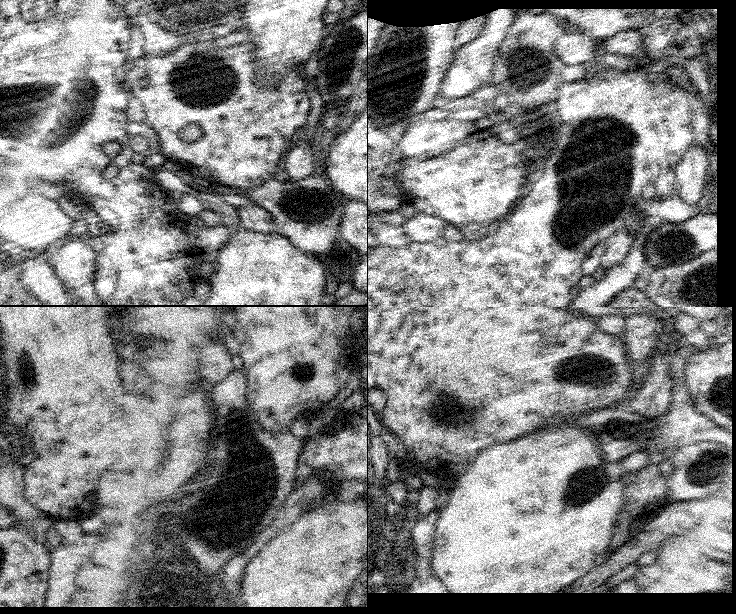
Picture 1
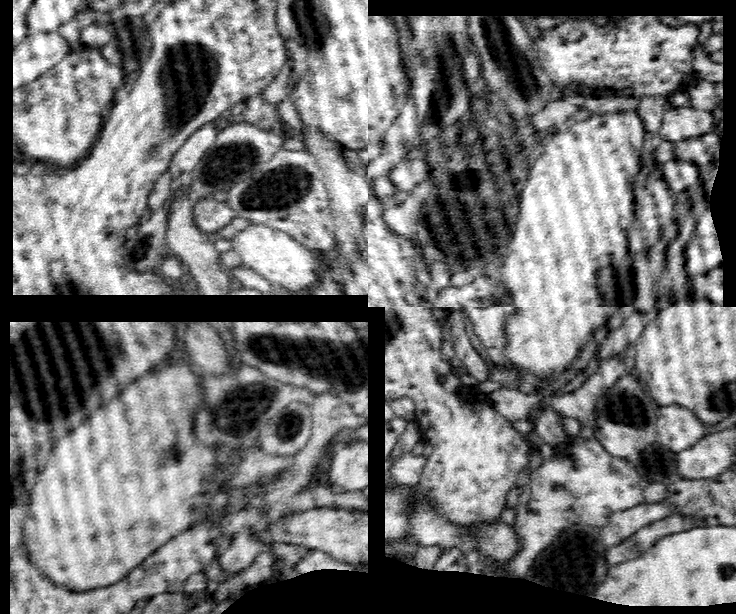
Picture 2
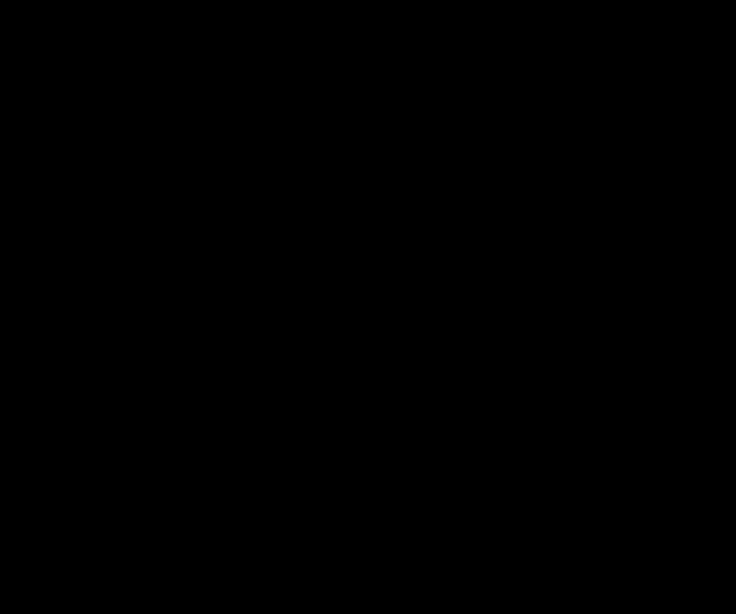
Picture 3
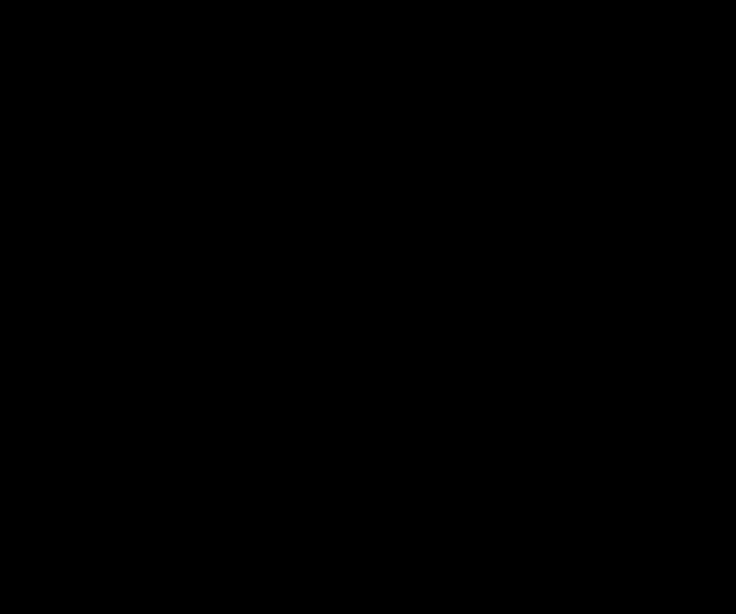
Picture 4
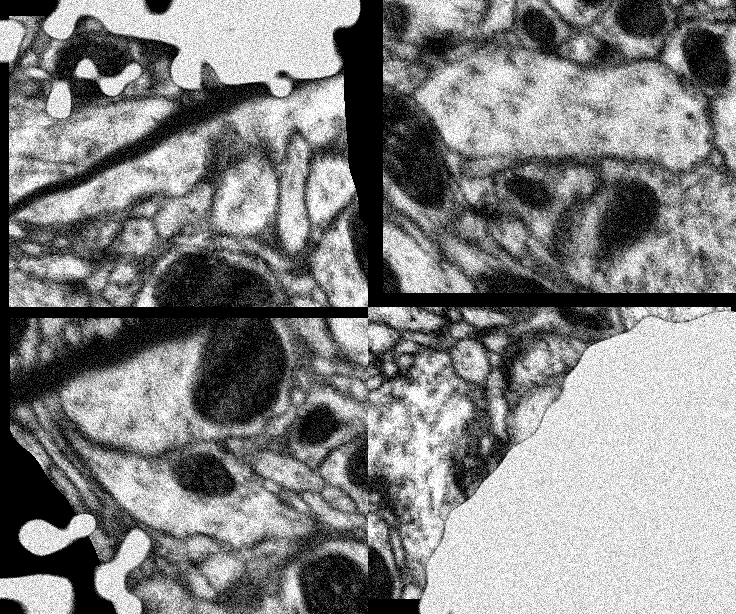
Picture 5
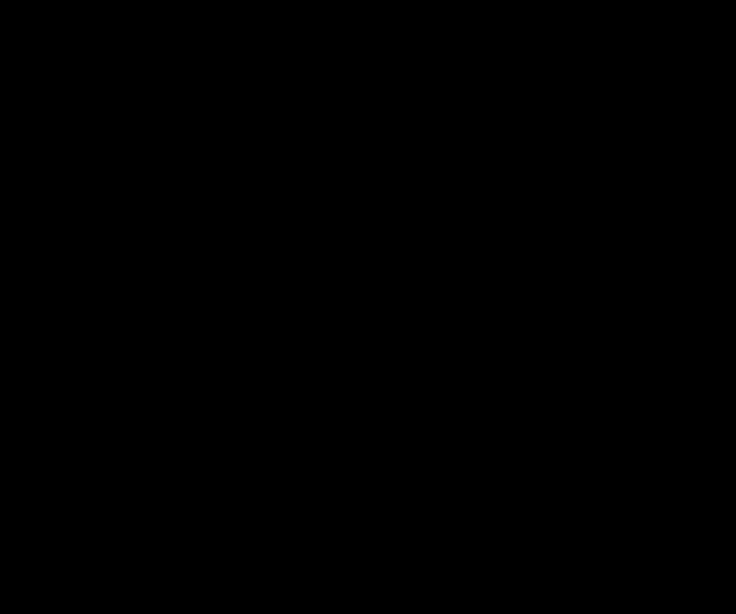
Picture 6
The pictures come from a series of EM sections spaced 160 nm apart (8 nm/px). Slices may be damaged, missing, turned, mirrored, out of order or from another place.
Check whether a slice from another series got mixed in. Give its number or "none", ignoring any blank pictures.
none

